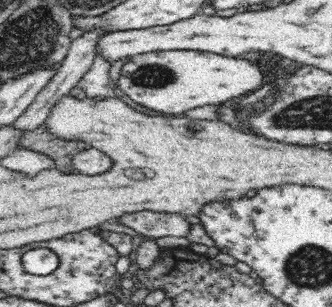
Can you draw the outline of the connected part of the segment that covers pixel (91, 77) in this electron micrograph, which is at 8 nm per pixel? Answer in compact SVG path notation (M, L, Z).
M96 54L91 70L82 78L82 81L76 87L84 90L87 98L115 98L115 84L113 84L112 78L109 75L111 65L112 63L108 63L108 61Z

